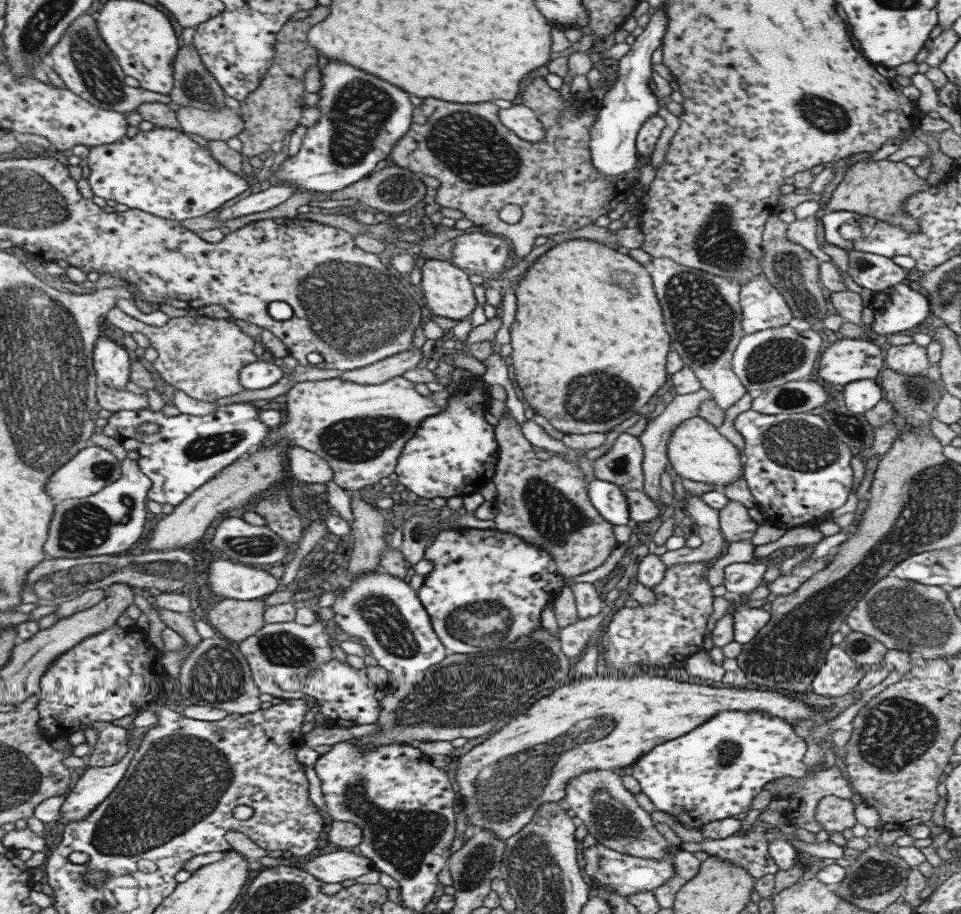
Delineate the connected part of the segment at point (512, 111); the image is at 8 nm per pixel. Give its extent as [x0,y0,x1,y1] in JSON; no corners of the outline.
[498,104,544,142]

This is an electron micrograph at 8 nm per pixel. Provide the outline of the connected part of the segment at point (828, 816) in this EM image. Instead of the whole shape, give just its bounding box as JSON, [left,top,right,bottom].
[815,795,855,833]

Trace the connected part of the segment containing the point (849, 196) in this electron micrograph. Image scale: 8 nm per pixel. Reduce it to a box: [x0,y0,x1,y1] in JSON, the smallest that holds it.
[825,159,929,234]

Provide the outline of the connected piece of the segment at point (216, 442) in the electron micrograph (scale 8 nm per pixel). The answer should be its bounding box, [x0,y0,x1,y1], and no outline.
[102,402,271,506]

